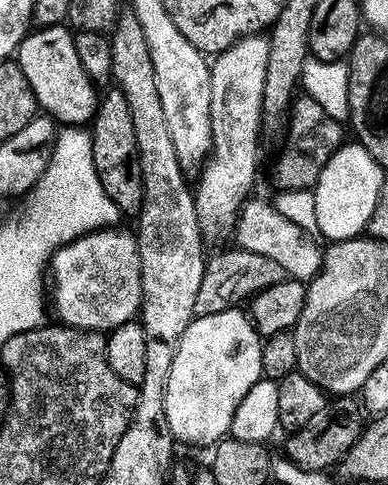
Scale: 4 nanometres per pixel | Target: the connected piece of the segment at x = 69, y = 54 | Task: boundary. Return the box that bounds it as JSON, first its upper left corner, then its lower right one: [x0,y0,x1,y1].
[16,26,100,127]

